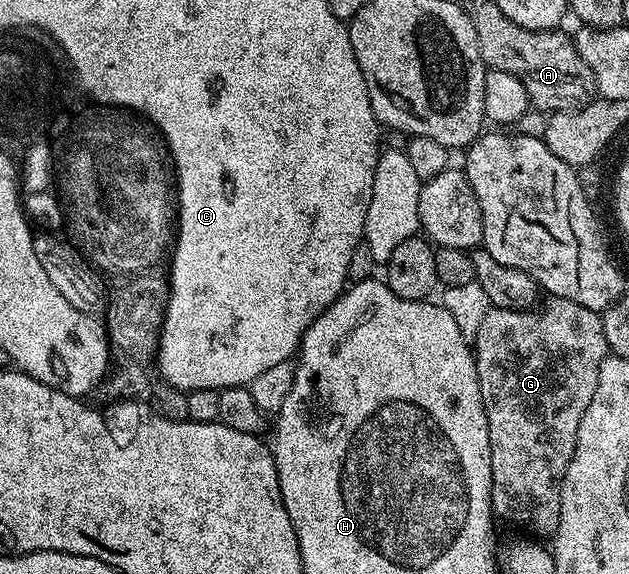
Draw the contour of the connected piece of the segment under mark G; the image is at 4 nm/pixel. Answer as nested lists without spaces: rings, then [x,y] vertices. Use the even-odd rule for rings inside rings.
[[[553,296],[545,299],[547,302],[541,303],[542,310],[539,308],[531,308],[529,310],[509,310],[508,308],[491,308],[484,316],[484,321],[480,324],[480,332],[476,332],[476,336],[472,340],[472,349],[474,352],[474,363],[476,364],[476,376],[480,384],[480,400],[484,404],[484,412],[488,420],[488,440],[490,441],[490,467],[492,468],[492,488],[490,489],[490,507],[494,510],[495,519],[511,522],[514,526],[519,526],[522,530],[527,530],[527,535],[533,536],[538,540],[553,539],[556,528],[560,524],[560,488],[564,480],[564,472],[568,468],[568,464],[572,460],[572,456],[576,452],[576,434],[580,432],[580,420],[584,420],[584,412],[588,412],[588,404],[592,404],[592,392],[596,392],[596,380],[600,376],[600,364],[608,357],[606,349],[606,341],[604,340],[604,324],[602,323],[601,313],[597,310],[589,310],[584,308],[584,304],[576,304],[572,300],[564,300],[563,298],[555,298]]]

